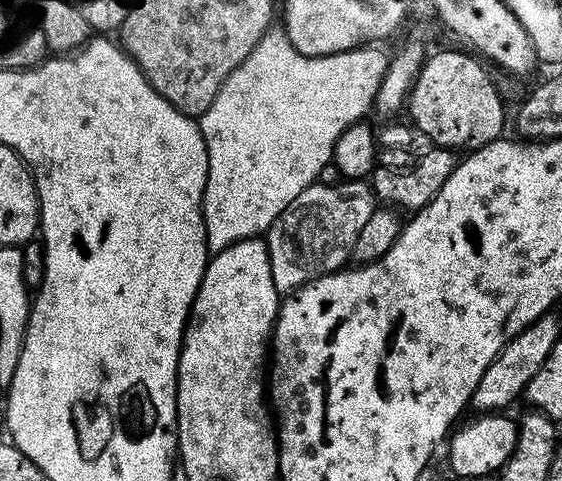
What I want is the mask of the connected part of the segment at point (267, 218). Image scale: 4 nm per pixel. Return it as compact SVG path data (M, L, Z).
M270 29L265 32L265 36L255 45L255 49L248 55L245 60L234 69L227 81L223 81L223 85L219 89L219 93L215 97L215 101L211 101L211 105L199 117L199 126L201 132L206 137L213 137L222 131L225 135L277 135L277 159L273 159L268 163L269 155L265 151L241 151L241 147L237 143L233 143L228 147L225 143L208 144L209 149L209 174L227 182L233 183L233 199L229 199L225 203L225 208L217 207L217 203L221 203L225 199L225 195L221 191L213 192L213 189L206 190L205 202L203 210L205 213L205 240L209 243L210 252L216 253L222 251L225 247L229 247L232 243L238 243L240 239L251 239L260 236L262 233L268 232L269 227L275 221L275 217L279 213L283 213L283 209L287 209L287 205L291 205L291 201L295 201L295 197L299 197L299 193L303 193L303 189L307 189L312 183L318 182L320 170L325 165L333 162L333 150L336 142L340 140L341 134L349 126L366 118L365 114L370 113L374 108L376 94L379 93L380 83L383 81L385 70L388 69L390 56L381 52L380 46L377 45L360 45L353 50L345 52L337 52L334 55L327 56L304 56L303 53L297 52L291 41L285 35L284 30Z

